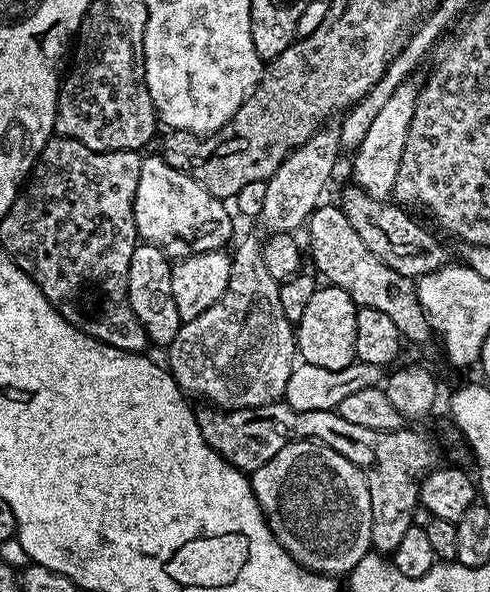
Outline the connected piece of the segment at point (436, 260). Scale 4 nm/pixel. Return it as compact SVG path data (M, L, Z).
M348 184L337 199L337 204L345 212L350 226L364 241L365 246L395 272L413 280L439 270L448 263L446 248L425 227L413 220L398 203L369 196L360 186Z

